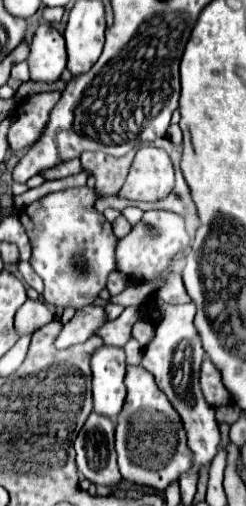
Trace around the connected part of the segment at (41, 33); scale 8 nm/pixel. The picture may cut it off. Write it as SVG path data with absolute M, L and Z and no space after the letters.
M40 25L30 43L30 79L32 81L58 81L66 69L64 37L52 25Z

